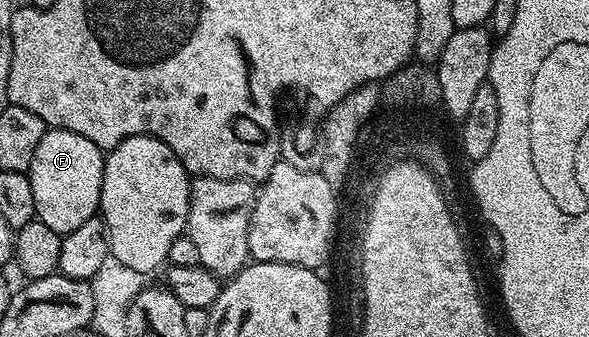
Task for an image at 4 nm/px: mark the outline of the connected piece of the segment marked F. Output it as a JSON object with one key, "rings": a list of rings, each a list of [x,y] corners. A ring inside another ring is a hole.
{"rings":[[[47,129],[40,144],[36,144],[36,156],[32,156],[28,171],[37,221],[48,224],[52,232],[65,236],[80,228],[84,220],[95,217],[100,210],[105,163],[103,150],[92,144],[92,140],[76,136],[76,132]]]}

